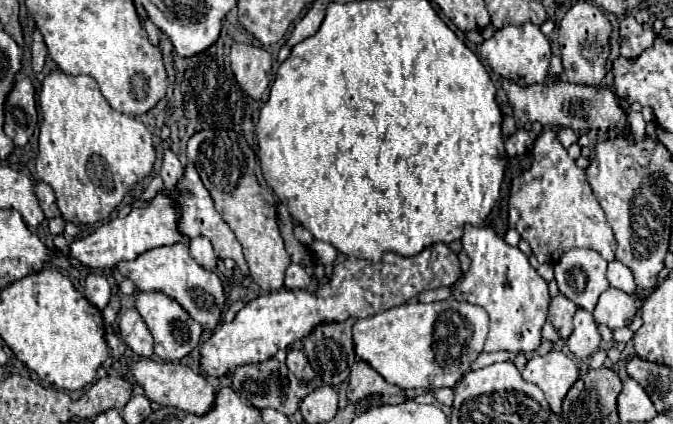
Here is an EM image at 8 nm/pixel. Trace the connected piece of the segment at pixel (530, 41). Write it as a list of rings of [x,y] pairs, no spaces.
[[[533,23],[525,25],[507,25],[503,29],[497,29],[495,35],[481,45],[481,57],[489,63],[493,73],[501,75],[503,79],[509,79],[521,87],[529,87],[535,83],[543,83],[549,75],[549,59],[551,59],[551,45],[547,37],[541,33],[541,29]]]

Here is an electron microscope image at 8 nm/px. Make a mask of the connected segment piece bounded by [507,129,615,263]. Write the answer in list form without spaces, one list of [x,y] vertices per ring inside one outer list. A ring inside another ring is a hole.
[[[545,129],[537,137],[531,167],[511,181],[507,211],[509,227],[517,229],[521,239],[531,245],[539,263],[555,263],[571,247],[595,249],[605,261],[615,259],[615,237],[603,209],[593,197],[583,169],[575,165],[559,143],[555,129]]]

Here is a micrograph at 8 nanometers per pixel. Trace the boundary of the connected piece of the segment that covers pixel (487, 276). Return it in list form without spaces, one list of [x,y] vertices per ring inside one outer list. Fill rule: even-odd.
[[[467,225],[461,237],[463,249],[471,257],[469,271],[457,281],[453,297],[483,307],[491,317],[485,351],[533,353],[541,343],[541,327],[547,321],[549,291],[547,283],[529,265],[519,247],[507,245],[491,227]]]

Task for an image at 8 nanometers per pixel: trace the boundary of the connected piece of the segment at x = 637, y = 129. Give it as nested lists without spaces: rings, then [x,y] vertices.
[[[629,111],[629,113],[627,113],[627,123],[629,123],[629,129],[635,133],[635,137],[637,137],[637,139],[643,139],[643,135],[645,135],[643,115],[637,113],[637,111]]]

